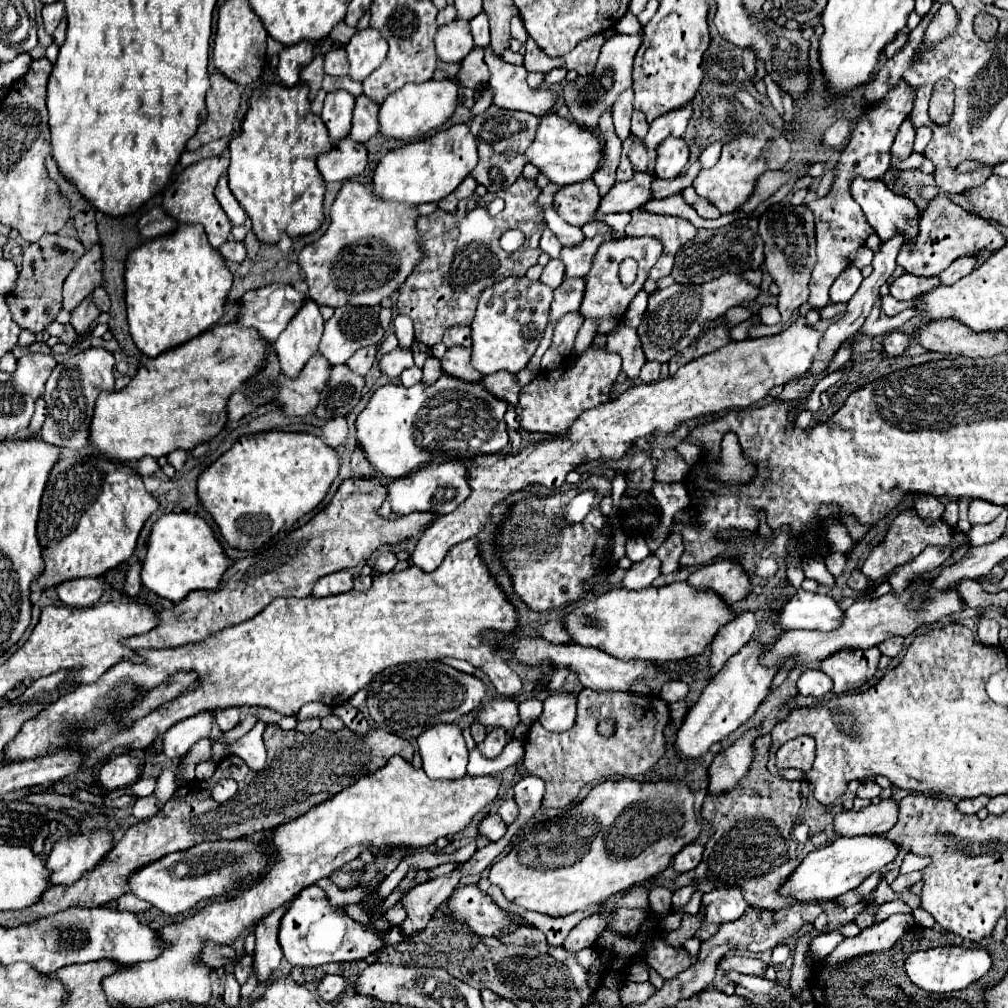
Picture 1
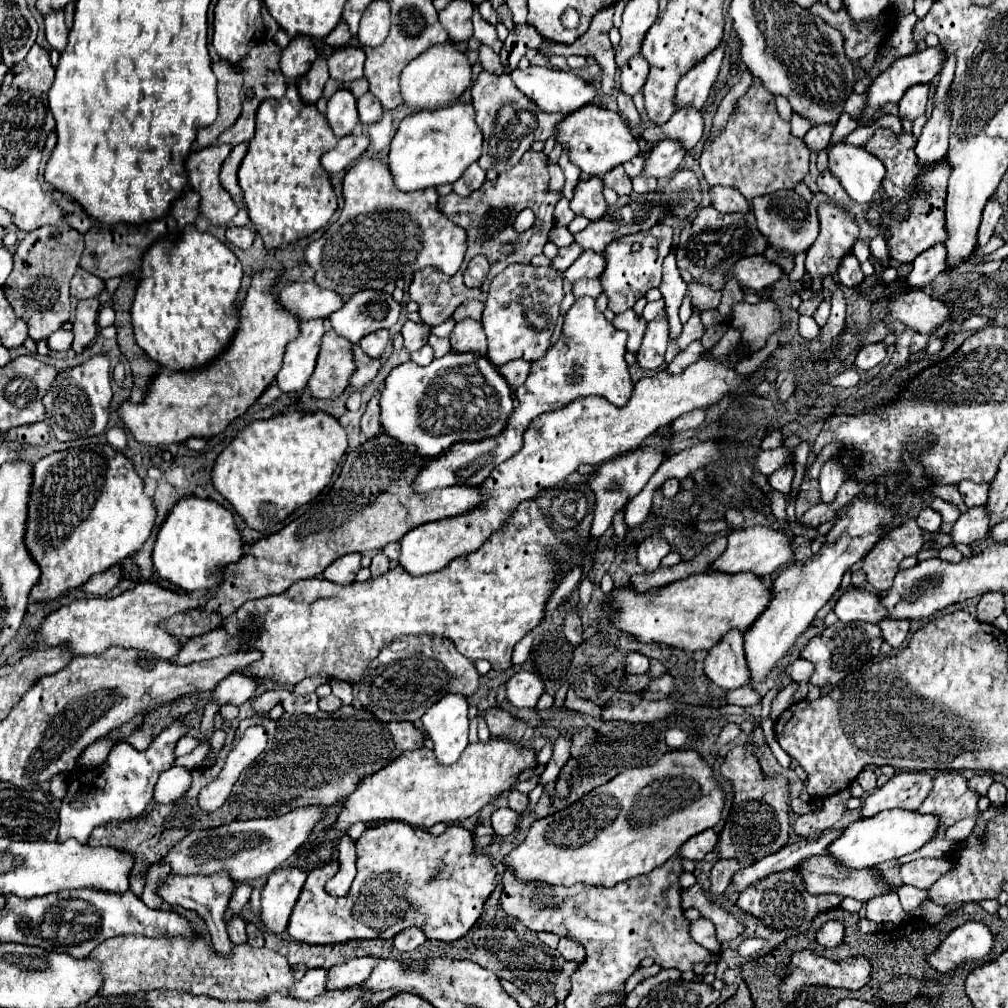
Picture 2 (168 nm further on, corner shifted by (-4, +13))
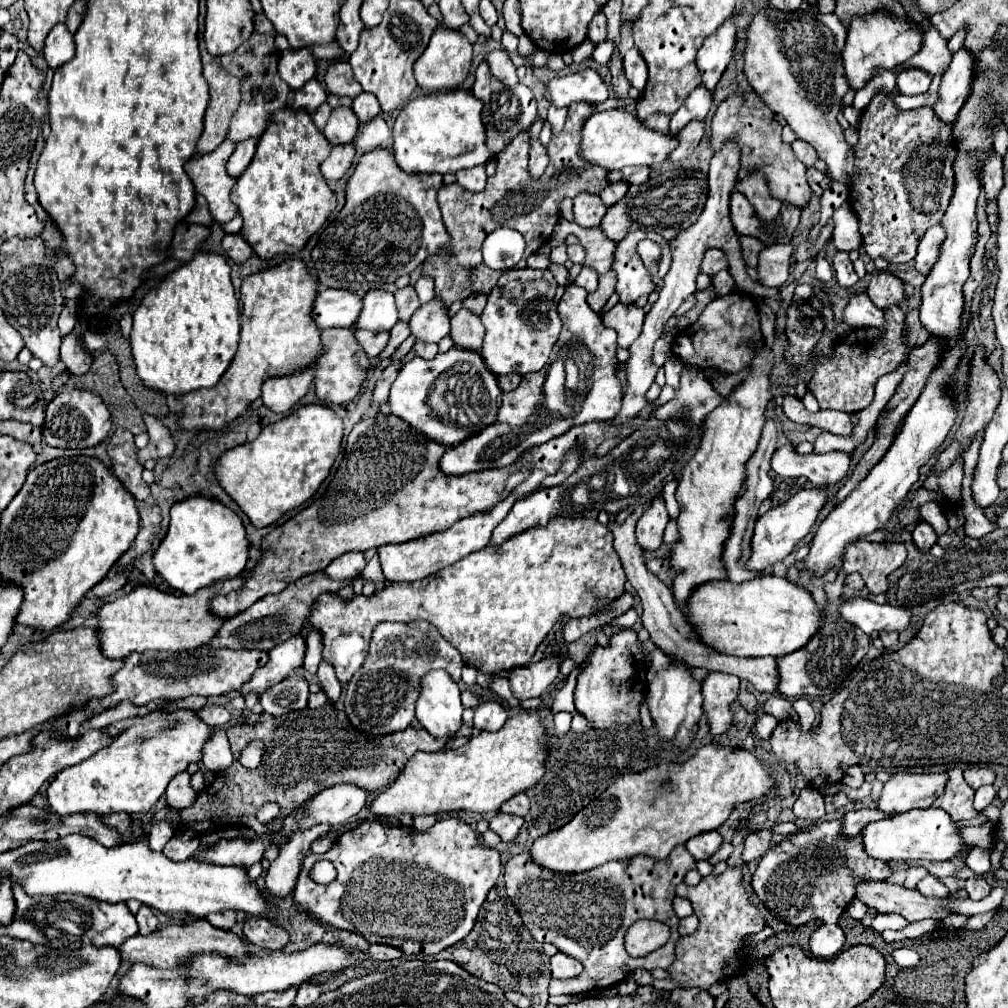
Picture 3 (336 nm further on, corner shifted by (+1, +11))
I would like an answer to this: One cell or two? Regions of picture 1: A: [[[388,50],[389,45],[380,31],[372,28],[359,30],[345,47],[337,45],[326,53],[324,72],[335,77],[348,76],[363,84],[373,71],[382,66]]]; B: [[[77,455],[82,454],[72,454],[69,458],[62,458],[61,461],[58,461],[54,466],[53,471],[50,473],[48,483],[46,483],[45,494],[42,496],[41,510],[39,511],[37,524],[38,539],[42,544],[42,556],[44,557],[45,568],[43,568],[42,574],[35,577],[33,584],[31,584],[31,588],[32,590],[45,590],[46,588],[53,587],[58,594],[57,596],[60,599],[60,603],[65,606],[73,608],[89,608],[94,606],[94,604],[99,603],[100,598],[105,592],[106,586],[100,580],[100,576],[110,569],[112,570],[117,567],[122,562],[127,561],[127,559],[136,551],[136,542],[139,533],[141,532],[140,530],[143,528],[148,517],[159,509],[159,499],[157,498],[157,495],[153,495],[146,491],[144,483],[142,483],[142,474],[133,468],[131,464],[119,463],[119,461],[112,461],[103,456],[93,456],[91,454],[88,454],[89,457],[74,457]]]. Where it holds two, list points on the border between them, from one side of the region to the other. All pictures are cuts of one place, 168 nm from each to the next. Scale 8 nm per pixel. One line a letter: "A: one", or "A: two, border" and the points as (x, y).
A: two, border (344, 47), (348, 62), (347, 75)
B: two, border (99, 578), (95, 576), (74, 577), (59, 582), (53, 587)

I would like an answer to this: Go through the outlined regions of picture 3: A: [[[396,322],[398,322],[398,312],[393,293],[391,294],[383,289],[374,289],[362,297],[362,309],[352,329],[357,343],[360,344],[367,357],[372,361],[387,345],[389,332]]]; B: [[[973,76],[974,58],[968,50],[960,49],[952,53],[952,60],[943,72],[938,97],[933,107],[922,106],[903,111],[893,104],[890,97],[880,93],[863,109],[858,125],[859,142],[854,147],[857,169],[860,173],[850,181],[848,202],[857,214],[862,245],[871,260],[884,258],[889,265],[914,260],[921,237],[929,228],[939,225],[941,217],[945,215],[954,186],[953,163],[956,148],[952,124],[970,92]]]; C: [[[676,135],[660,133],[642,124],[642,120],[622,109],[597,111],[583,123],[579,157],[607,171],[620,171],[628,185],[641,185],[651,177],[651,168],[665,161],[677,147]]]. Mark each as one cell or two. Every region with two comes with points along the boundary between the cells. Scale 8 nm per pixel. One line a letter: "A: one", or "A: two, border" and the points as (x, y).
A: two, border (354, 331), (356, 329), (368, 329), (388, 332)
B: two, border (932, 107), (933, 114), (942, 123), (951, 125)
C: two, border (651, 167), (649, 165), (636, 164), (625, 166), (620, 171)

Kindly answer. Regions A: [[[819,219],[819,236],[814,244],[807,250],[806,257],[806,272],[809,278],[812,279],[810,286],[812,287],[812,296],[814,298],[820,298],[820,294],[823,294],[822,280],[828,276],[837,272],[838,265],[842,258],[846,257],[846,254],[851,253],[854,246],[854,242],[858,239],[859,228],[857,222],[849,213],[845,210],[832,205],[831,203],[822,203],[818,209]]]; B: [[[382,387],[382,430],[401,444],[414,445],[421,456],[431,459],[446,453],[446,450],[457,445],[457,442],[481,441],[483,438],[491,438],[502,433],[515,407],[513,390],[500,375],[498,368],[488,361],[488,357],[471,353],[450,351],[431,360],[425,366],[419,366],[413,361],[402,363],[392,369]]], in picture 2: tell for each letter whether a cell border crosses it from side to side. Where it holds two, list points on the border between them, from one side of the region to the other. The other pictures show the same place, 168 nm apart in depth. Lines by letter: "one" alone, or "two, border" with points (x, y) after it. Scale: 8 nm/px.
A: one
B: one

